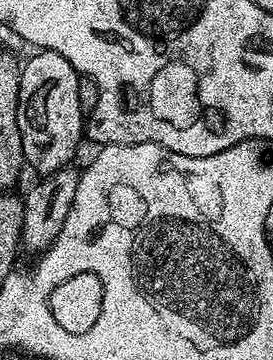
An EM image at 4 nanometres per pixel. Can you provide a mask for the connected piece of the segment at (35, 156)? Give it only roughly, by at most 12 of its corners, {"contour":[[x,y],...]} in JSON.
{"contour":[[51,50],[21,63],[16,116],[35,175],[84,142],[79,73]]}

